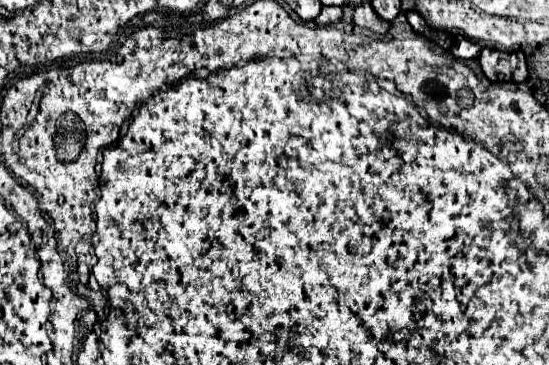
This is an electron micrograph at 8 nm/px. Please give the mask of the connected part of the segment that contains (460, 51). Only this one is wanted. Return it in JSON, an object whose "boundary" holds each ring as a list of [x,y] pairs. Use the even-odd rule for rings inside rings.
{"boundary":[[[458,37],[454,47],[452,47],[452,55],[456,59],[476,59],[480,55],[480,49],[482,47],[478,43],[474,43],[474,41],[466,39],[466,37]]]}

